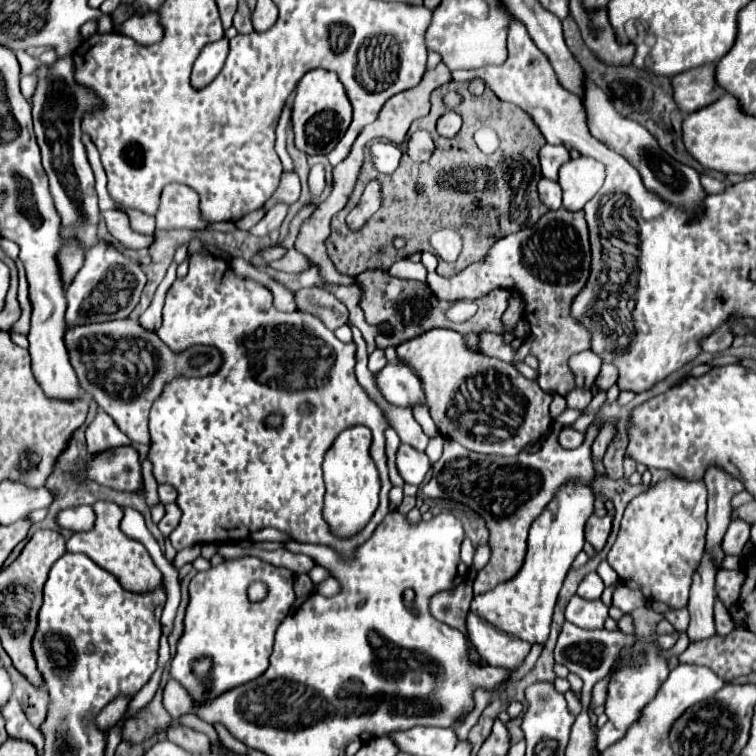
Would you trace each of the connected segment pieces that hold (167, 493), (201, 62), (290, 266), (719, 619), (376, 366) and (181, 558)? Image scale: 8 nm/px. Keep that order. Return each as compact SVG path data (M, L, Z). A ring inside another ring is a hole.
M159 484L159 498L161 498L161 504L175 502L177 490L175 490L171 484Z
M221 38L213 44L207 44L199 58L193 64L193 72L191 72L191 86L193 88L205 88L209 82L213 82L213 78L221 72L225 58L229 52L229 40Z
M287 248L287 252L285 252L285 258L281 258L281 260L277 260L277 262L269 262L269 266L271 268L275 268L275 270L283 270L283 272L303 272L305 268L309 268L309 260L307 260L307 256L303 256L301 252L297 252L295 248Z
M721 600L715 602L715 626L717 626L717 634L725 636L725 634L731 634L733 632L733 620L731 620L731 614L729 610L723 606Z
M377 348L373 354L369 354L369 370L371 372L379 372L385 364L387 364L387 360L385 360L385 352L381 348Z
M191 546L191 548L185 548L185 550L177 552L177 556L173 558L171 566L173 566L175 570L181 570L185 564L191 564L191 562L199 556L199 552L201 552L201 546Z

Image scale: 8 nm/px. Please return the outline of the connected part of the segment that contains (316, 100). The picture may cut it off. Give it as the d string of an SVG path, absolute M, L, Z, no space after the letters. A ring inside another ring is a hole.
M323 68L307 72L301 78L293 100L293 132L297 148L305 154L329 154L349 128L351 114L351 102L335 72Z

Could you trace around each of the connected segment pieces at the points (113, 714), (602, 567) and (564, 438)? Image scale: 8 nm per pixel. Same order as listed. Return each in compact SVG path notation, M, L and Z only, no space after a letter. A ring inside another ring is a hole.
M119 696L119 698L115 698L111 704L107 704L107 706L101 710L101 714L97 716L97 720L95 720L97 726L99 726L101 730L109 730L111 726L115 726L115 724L123 718L129 700L131 700L131 698Z
M601 562L601 564L599 564L597 574L599 574L599 578L605 582L605 586L615 586L615 584L619 582L617 572L615 572L611 566L607 566L607 562Z
M563 428L561 434L559 434L559 444L563 448L579 448L583 444L583 438L585 438L583 432L577 432L577 430L571 430L571 428Z

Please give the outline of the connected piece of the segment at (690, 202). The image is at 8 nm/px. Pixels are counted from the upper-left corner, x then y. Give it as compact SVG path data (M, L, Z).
M585 76L585 92L583 92L583 106L585 106L585 114L587 114L587 126L589 132L593 134L593 138L597 138L599 142L605 142L605 146L609 146L611 150L615 150L617 154L621 154L643 178L645 186L653 192L657 192L663 200L675 204L675 206L687 206L687 208L695 208L703 196L705 190L699 182L699 172L693 170L691 166L679 164L675 158L671 158L669 154L665 154L665 150L659 148L657 138L645 130L645 126L641 126L637 120L629 120L623 118L611 104L611 100L607 98L607 94L591 80Z

